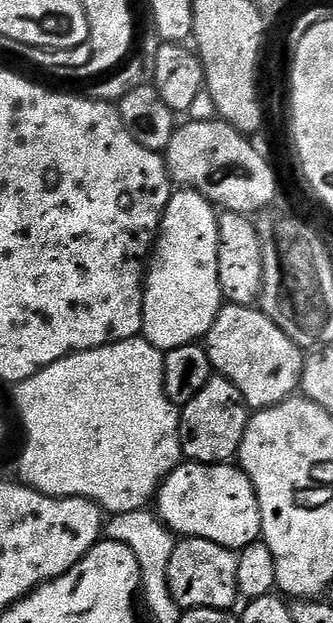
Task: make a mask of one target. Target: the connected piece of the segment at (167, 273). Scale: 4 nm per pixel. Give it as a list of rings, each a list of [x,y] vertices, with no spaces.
[[[191,189],[173,190],[164,210],[164,220],[160,222],[160,230],[146,267],[142,335],[150,345],[165,352],[182,345],[200,343],[214,325],[226,300],[222,285],[218,285],[218,211],[212,202]]]

